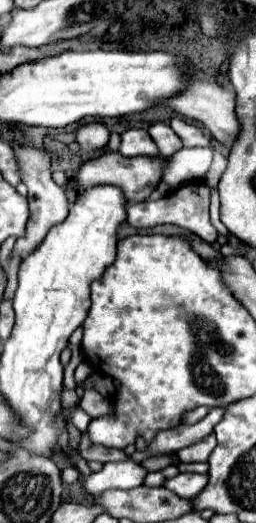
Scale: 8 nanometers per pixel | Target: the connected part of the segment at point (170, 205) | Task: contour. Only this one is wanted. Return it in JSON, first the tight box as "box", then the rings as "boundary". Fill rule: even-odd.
{"box":[128,183,218,243],"boundary":[[[188,183],[180,189],[176,189],[174,193],[158,199],[158,201],[144,201],[144,203],[132,203],[128,207],[128,223],[136,229],[148,229],[154,225],[162,225],[162,223],[174,223],[186,231],[192,231],[194,235],[198,235],[202,241],[206,243],[214,243],[218,233],[214,229],[214,225],[210,223],[210,215],[208,215],[208,205],[210,205],[210,189],[204,183]]]}

